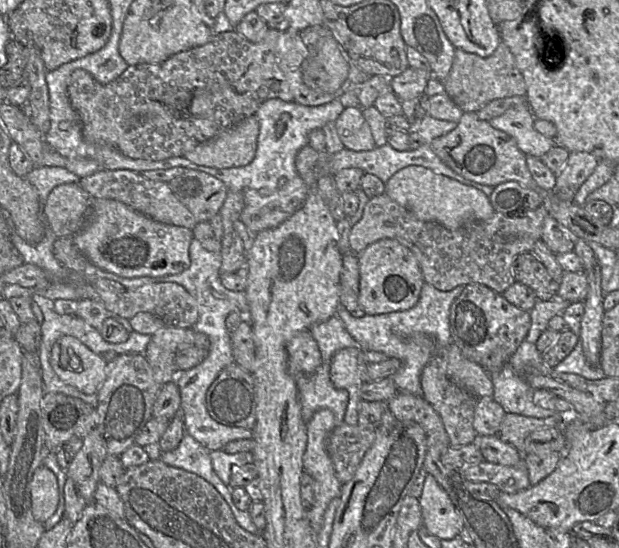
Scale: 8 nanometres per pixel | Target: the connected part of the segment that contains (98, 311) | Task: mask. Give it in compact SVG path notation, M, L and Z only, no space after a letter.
M57 299L53 301L53 309L60 315L73 315L82 318L98 332L103 322L110 317L121 323L129 333L134 332L130 325L130 320L119 317L115 313L108 311L104 306L104 302L99 299Z

